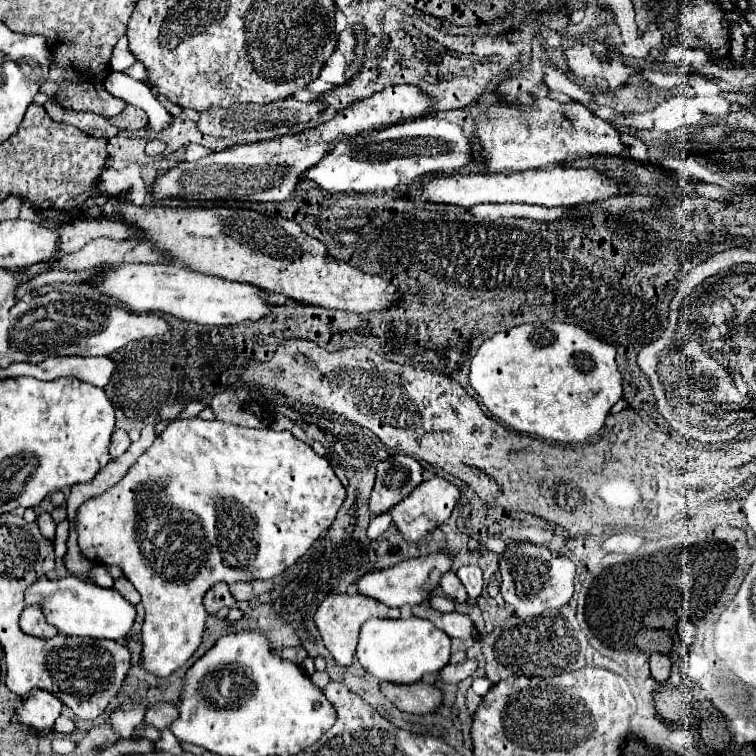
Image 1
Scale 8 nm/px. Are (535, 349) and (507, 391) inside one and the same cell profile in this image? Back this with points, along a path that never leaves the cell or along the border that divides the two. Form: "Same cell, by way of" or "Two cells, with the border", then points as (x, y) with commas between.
Same cell, by way of (526, 374)

